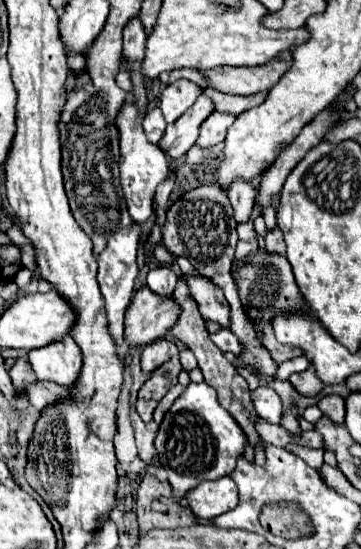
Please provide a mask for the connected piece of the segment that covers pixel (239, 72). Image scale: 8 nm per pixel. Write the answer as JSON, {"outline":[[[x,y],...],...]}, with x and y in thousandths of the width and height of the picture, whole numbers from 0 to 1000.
{"outline":[[[778,95],[767,106],[723,117],[723,120],[601,120],[579,128],[557,128],[573,146],[573,160],[629,168],[629,171],[668,171],[690,175],[706,168],[751,164],[773,142],[801,128],[806,98]]]}

